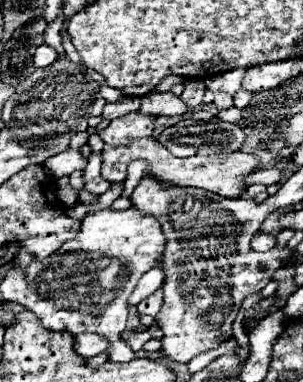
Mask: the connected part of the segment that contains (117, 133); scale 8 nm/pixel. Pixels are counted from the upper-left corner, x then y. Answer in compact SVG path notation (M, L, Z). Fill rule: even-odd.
M131 112L123 118L111 120L111 124L99 132L99 138L105 144L125 144L137 138L153 136L155 120L151 116L141 116L139 112Z

